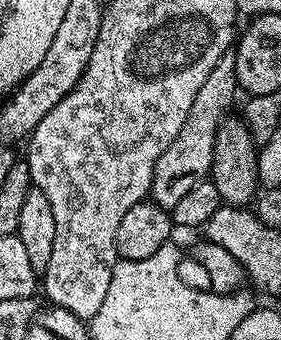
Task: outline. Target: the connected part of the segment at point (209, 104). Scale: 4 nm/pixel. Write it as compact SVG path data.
M228 53L222 56L219 64L215 64L215 68L211 68L211 76L207 76L203 88L199 88L195 96L195 104L191 104L191 112L187 120L183 120L183 128L179 128L179 136L175 136L167 152L159 156L149 189L151 201L156 206L162 206L164 210L171 212L186 192L191 192L195 184L206 181L210 177L215 156L216 134L230 113L228 110L233 106L233 97L239 94L235 66L234 55Z

